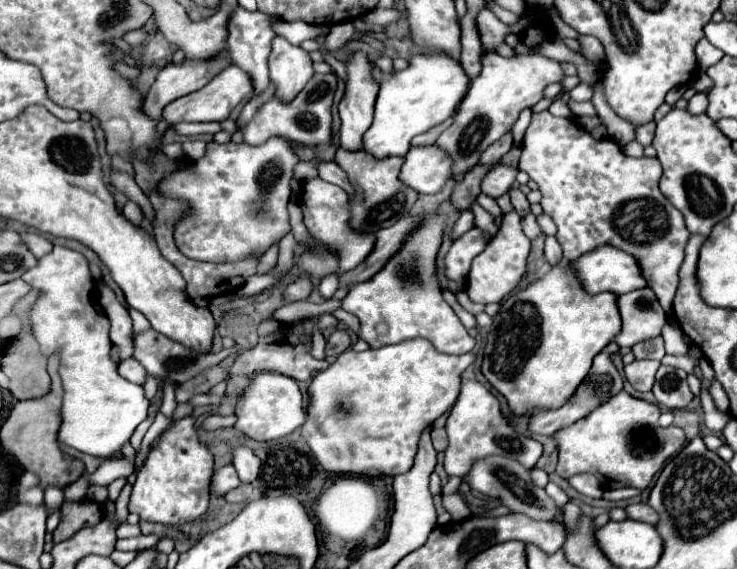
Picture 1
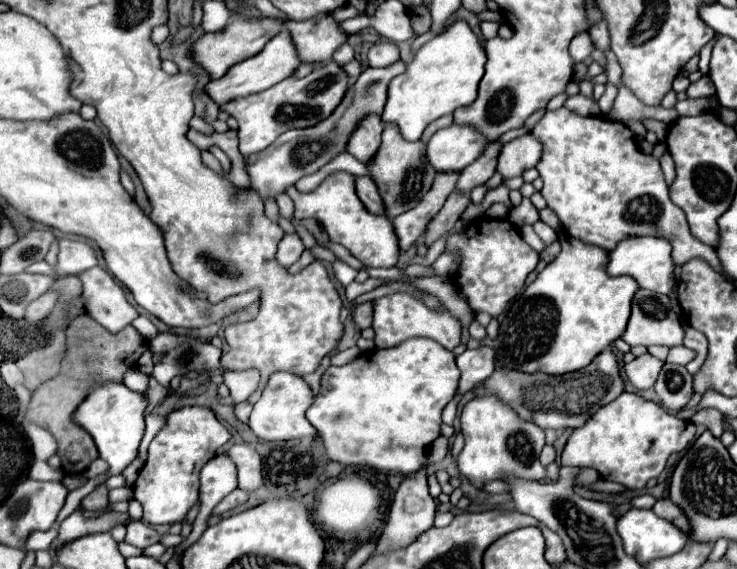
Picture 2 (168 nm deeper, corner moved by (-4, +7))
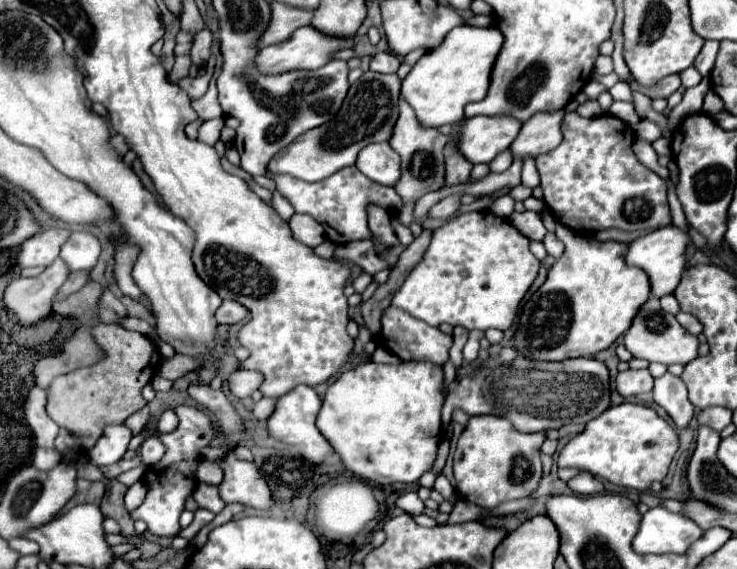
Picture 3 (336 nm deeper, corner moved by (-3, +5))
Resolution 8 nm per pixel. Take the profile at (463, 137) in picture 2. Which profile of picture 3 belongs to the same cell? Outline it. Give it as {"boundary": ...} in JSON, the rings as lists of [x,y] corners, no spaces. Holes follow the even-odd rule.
{"boundary":[[[509,114],[499,116],[475,116],[455,124],[459,136],[459,150],[463,156],[473,162],[491,162],[497,154],[511,148],[517,138],[521,124]]]}

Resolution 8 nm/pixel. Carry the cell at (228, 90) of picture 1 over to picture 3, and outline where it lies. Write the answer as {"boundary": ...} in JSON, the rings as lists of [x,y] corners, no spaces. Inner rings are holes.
{"boundary":[[[303,26],[299,30],[295,30],[295,34],[279,44],[273,44],[273,46],[267,46],[259,52],[259,56],[255,58],[255,64],[259,66],[259,70],[263,70],[265,74],[281,74],[281,72],[287,72],[287,70],[317,70],[321,66],[325,66],[335,52],[343,50],[343,48],[353,48],[355,46],[355,40],[353,36],[349,38],[337,38],[337,36],[327,36],[319,30],[315,30],[313,26]]]}

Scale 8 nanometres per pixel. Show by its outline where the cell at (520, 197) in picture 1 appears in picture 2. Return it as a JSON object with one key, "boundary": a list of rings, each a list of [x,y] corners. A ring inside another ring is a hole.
{"boundary":[[[522,198],[522,202],[510,210],[510,222],[514,226],[522,226],[522,224],[534,224],[538,220],[538,210],[534,208],[534,204],[530,202],[530,198]]]}

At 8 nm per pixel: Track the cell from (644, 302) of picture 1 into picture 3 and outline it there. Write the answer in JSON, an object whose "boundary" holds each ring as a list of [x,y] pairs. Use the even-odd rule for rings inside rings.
{"boundary":[[[649,298],[641,310],[637,312],[633,326],[625,334],[625,348],[633,354],[633,358],[643,358],[647,362],[661,362],[665,366],[671,364],[689,364],[699,356],[699,340],[689,334],[671,314],[665,314],[659,306],[657,298]]]}

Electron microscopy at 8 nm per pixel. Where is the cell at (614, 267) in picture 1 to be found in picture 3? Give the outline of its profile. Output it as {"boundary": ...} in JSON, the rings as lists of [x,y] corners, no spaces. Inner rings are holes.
{"boundary":[[[665,226],[665,228],[659,228],[655,232],[651,232],[647,236],[641,236],[635,242],[631,242],[629,244],[629,254],[627,254],[627,264],[645,270],[649,280],[651,280],[653,296],[661,298],[661,296],[673,294],[673,290],[677,288],[677,284],[681,280],[681,274],[687,268],[687,248],[689,248],[689,244],[691,244],[691,236],[687,232],[683,232],[677,226]],[[679,246],[685,252],[683,258],[679,258]]]}

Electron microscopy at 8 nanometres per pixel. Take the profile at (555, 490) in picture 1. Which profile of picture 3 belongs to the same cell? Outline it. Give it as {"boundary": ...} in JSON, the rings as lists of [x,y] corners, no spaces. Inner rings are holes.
{"boundary":[[[471,416],[457,442],[453,458],[453,472],[459,490],[457,496],[481,506],[499,506],[505,500],[531,496],[541,482],[539,448],[543,440],[543,432],[521,434],[505,418]]]}

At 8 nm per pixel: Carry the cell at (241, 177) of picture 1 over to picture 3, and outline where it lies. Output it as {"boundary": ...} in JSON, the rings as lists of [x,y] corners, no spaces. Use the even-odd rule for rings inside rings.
{"boundary":[[[371,70],[365,72],[355,84],[351,84],[339,114],[327,124],[309,130],[307,134],[291,142],[291,146],[287,146],[271,160],[269,170],[273,174],[289,174],[307,182],[319,182],[339,172],[341,168],[353,166],[357,162],[357,154],[365,146],[391,140],[393,126],[399,116],[399,92],[401,80],[397,78],[397,74],[379,74]]]}

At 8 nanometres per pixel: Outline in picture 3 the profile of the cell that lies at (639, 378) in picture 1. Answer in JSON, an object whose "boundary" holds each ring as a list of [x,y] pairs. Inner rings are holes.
{"boundary":[[[625,370],[617,374],[617,392],[623,398],[637,396],[653,390],[653,378],[649,370]]]}

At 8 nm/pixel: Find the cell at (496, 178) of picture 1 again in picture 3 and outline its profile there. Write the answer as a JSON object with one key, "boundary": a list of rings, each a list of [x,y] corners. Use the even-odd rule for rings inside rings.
{"boundary":[[[553,110],[553,112],[537,112],[531,116],[517,140],[511,144],[513,158],[523,160],[525,156],[537,156],[537,154],[547,154],[553,148],[557,148],[563,140],[561,132],[561,122],[563,122],[565,110]]]}

